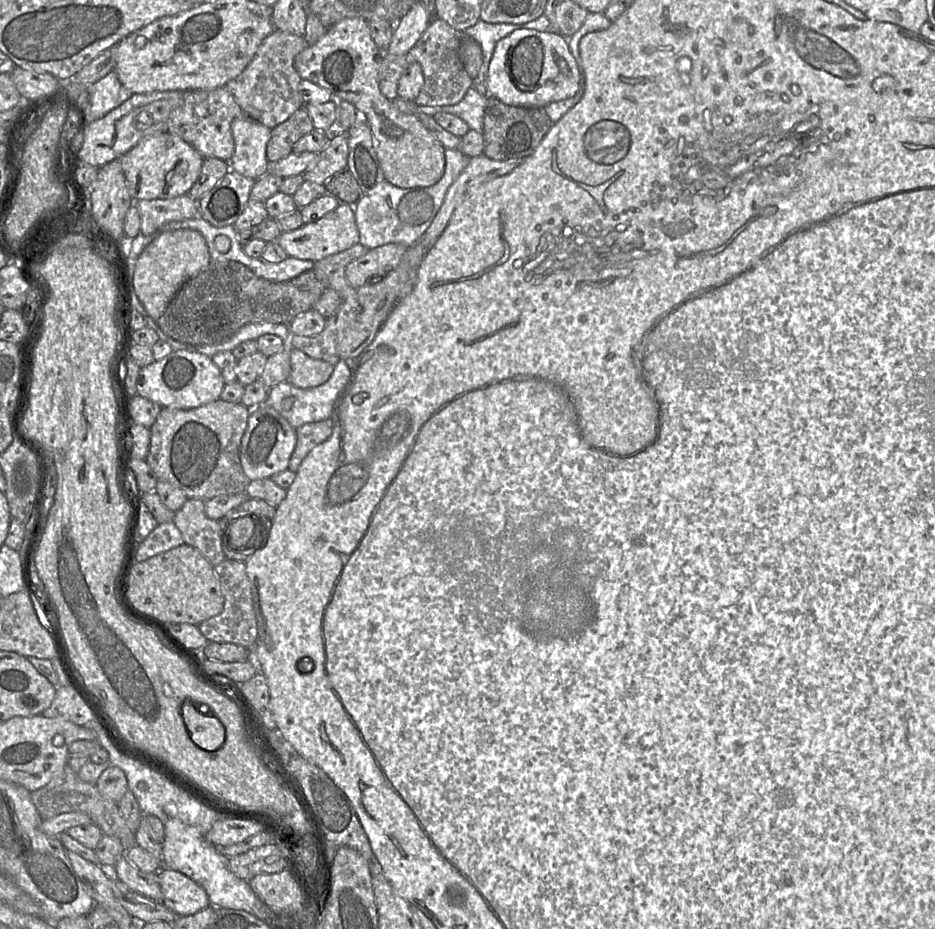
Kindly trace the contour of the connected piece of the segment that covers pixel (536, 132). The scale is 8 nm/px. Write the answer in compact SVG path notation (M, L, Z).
M487 94L484 113L484 155L493 160L524 159L538 147L553 123L544 107L518 107L507 105Z

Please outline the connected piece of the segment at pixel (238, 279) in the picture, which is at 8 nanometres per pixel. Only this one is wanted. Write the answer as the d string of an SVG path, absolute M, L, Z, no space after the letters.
M213 261L191 277L156 321L162 331L174 340L193 346L210 346L229 341L243 326L257 322L290 324L291 321L313 309L327 285L316 270L308 270L283 282L269 281L255 275L248 267L236 261Z

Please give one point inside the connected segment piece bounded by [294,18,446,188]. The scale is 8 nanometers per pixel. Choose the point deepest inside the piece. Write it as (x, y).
(345, 61)

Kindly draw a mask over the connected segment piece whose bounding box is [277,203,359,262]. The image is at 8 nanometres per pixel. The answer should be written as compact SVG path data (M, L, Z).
M339 203L335 210L326 214L317 222L303 224L298 229L282 232L277 242L289 257L313 262L347 250L359 243L359 231L356 224L354 206Z

